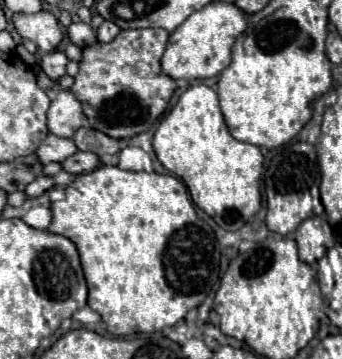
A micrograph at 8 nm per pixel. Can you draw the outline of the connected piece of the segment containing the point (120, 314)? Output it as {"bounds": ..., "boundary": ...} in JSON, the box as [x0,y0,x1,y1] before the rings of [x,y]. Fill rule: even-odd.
{"bounds":[48,167,220,337],"boundary":[[[98,167],[78,175],[66,188],[53,187],[48,194],[54,215],[48,231],[64,235],[76,245],[88,283],[88,307],[100,313],[108,333],[116,337],[152,333],[176,325],[188,309],[206,299],[220,277],[218,241],[210,225],[194,211],[186,185],[172,175]]]}

